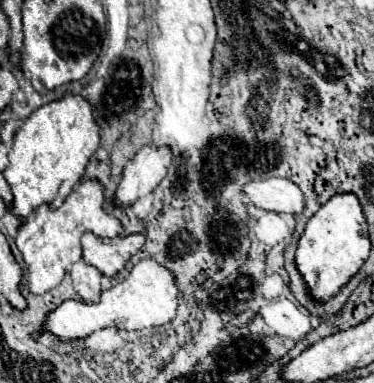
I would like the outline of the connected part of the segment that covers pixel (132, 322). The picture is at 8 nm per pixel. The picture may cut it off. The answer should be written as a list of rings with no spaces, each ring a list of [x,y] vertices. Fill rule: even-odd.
[[[144,259],[136,263],[128,277],[118,281],[112,289],[102,291],[102,297],[98,303],[84,303],[76,299],[68,299],[60,303],[56,309],[52,309],[46,315],[46,321],[38,333],[32,335],[36,339],[40,333],[52,333],[60,341],[74,341],[74,339],[86,339],[94,331],[100,331],[104,327],[116,327],[124,331],[138,331],[148,327],[160,327],[174,319],[176,307],[178,307],[178,289],[174,285],[172,273],[156,263],[154,259]]]

